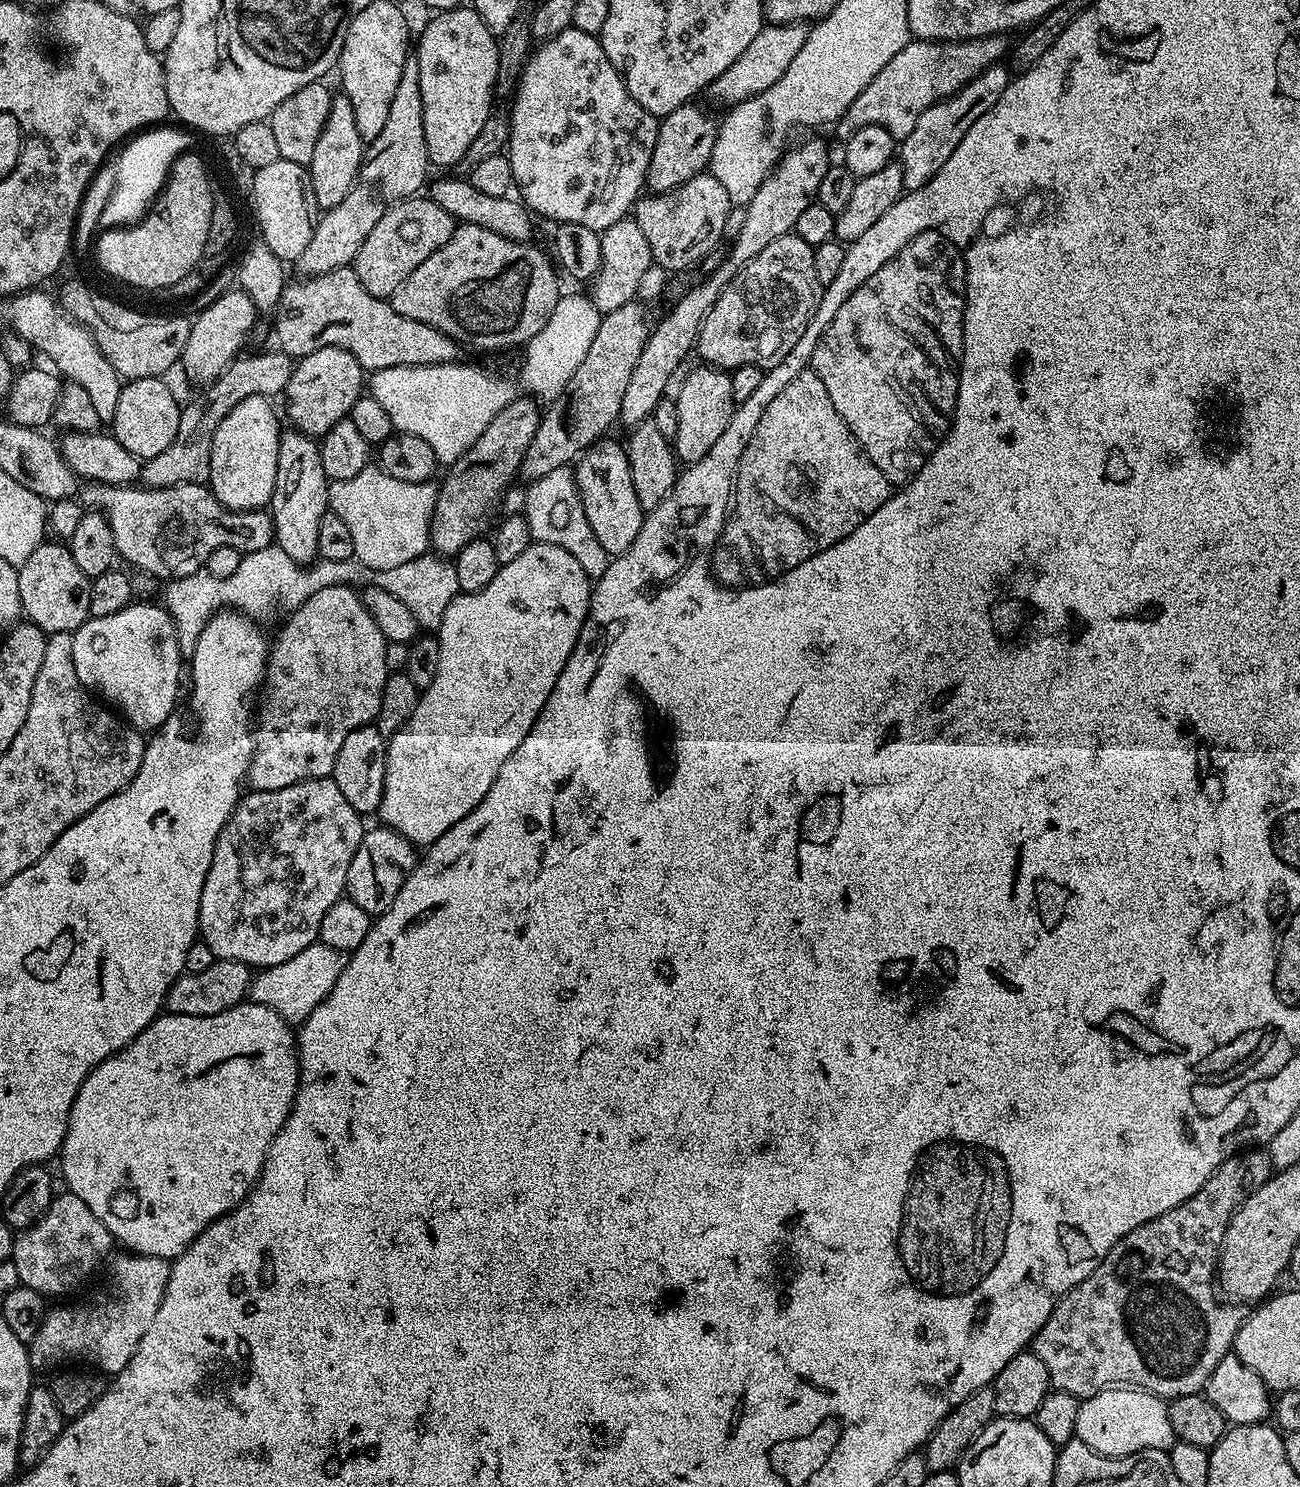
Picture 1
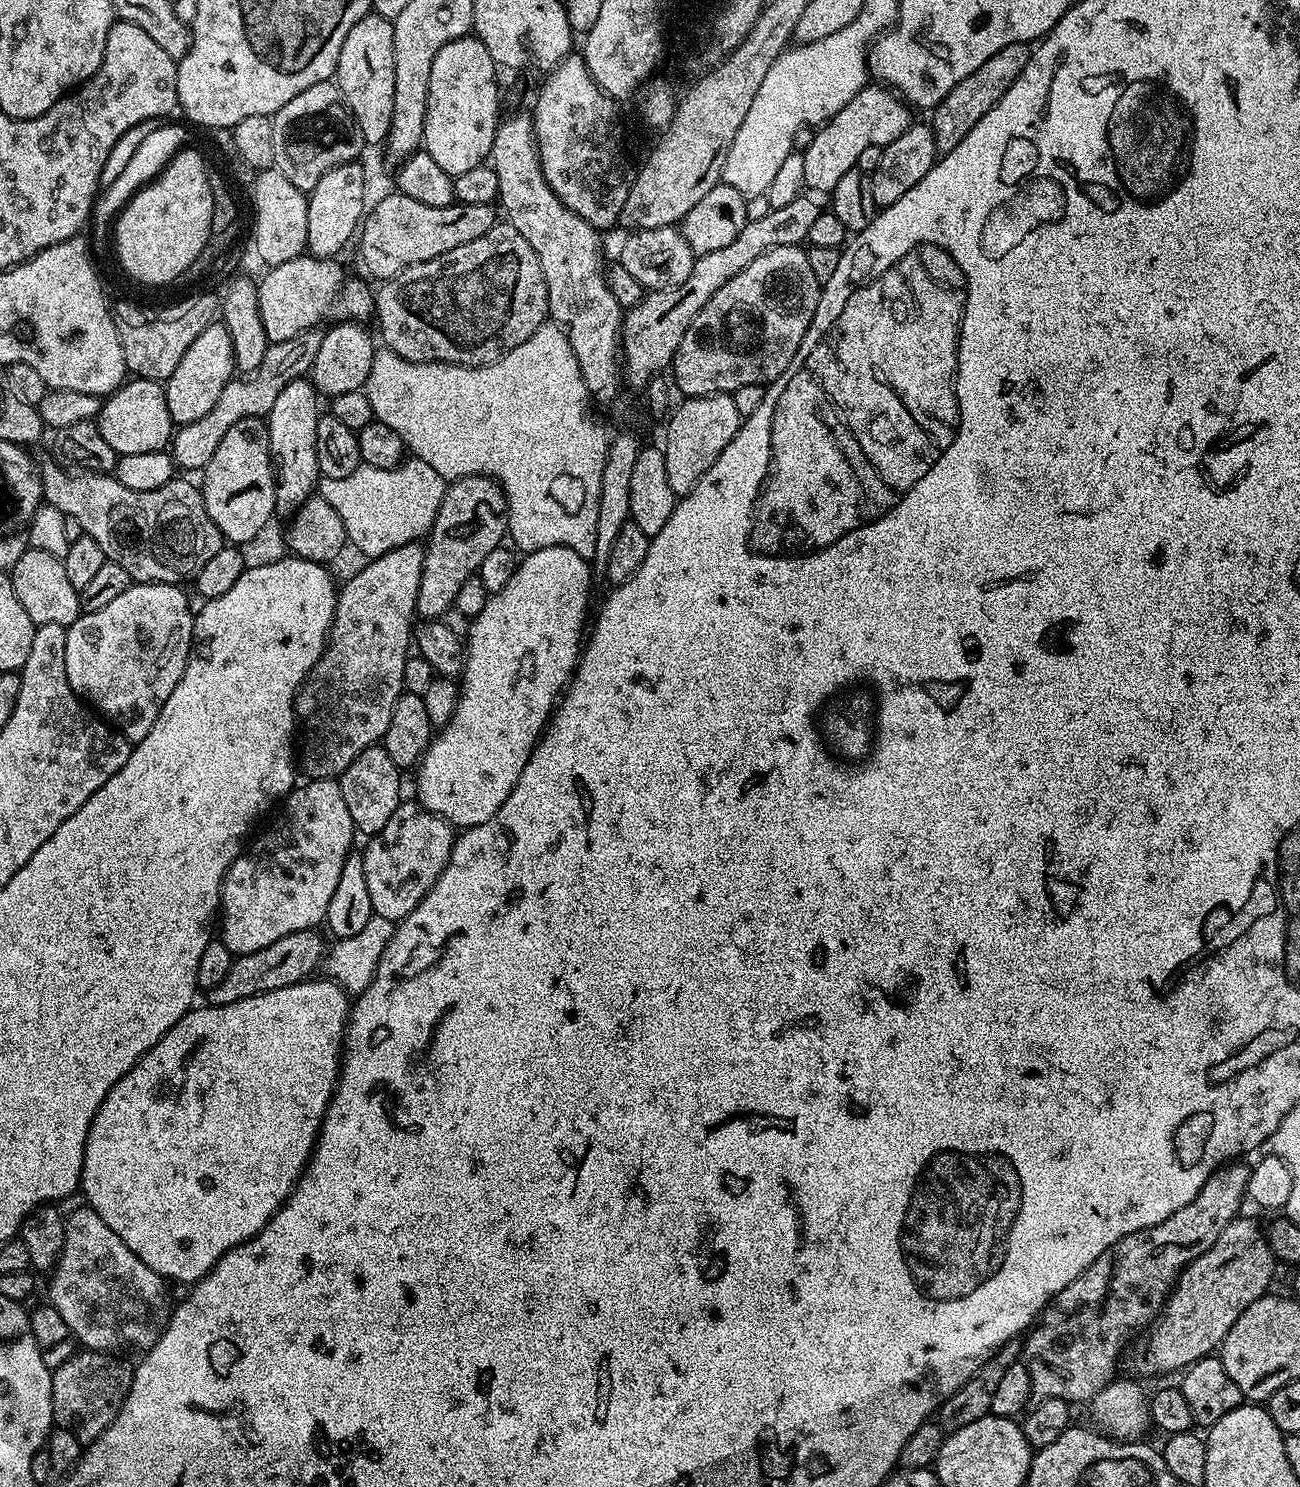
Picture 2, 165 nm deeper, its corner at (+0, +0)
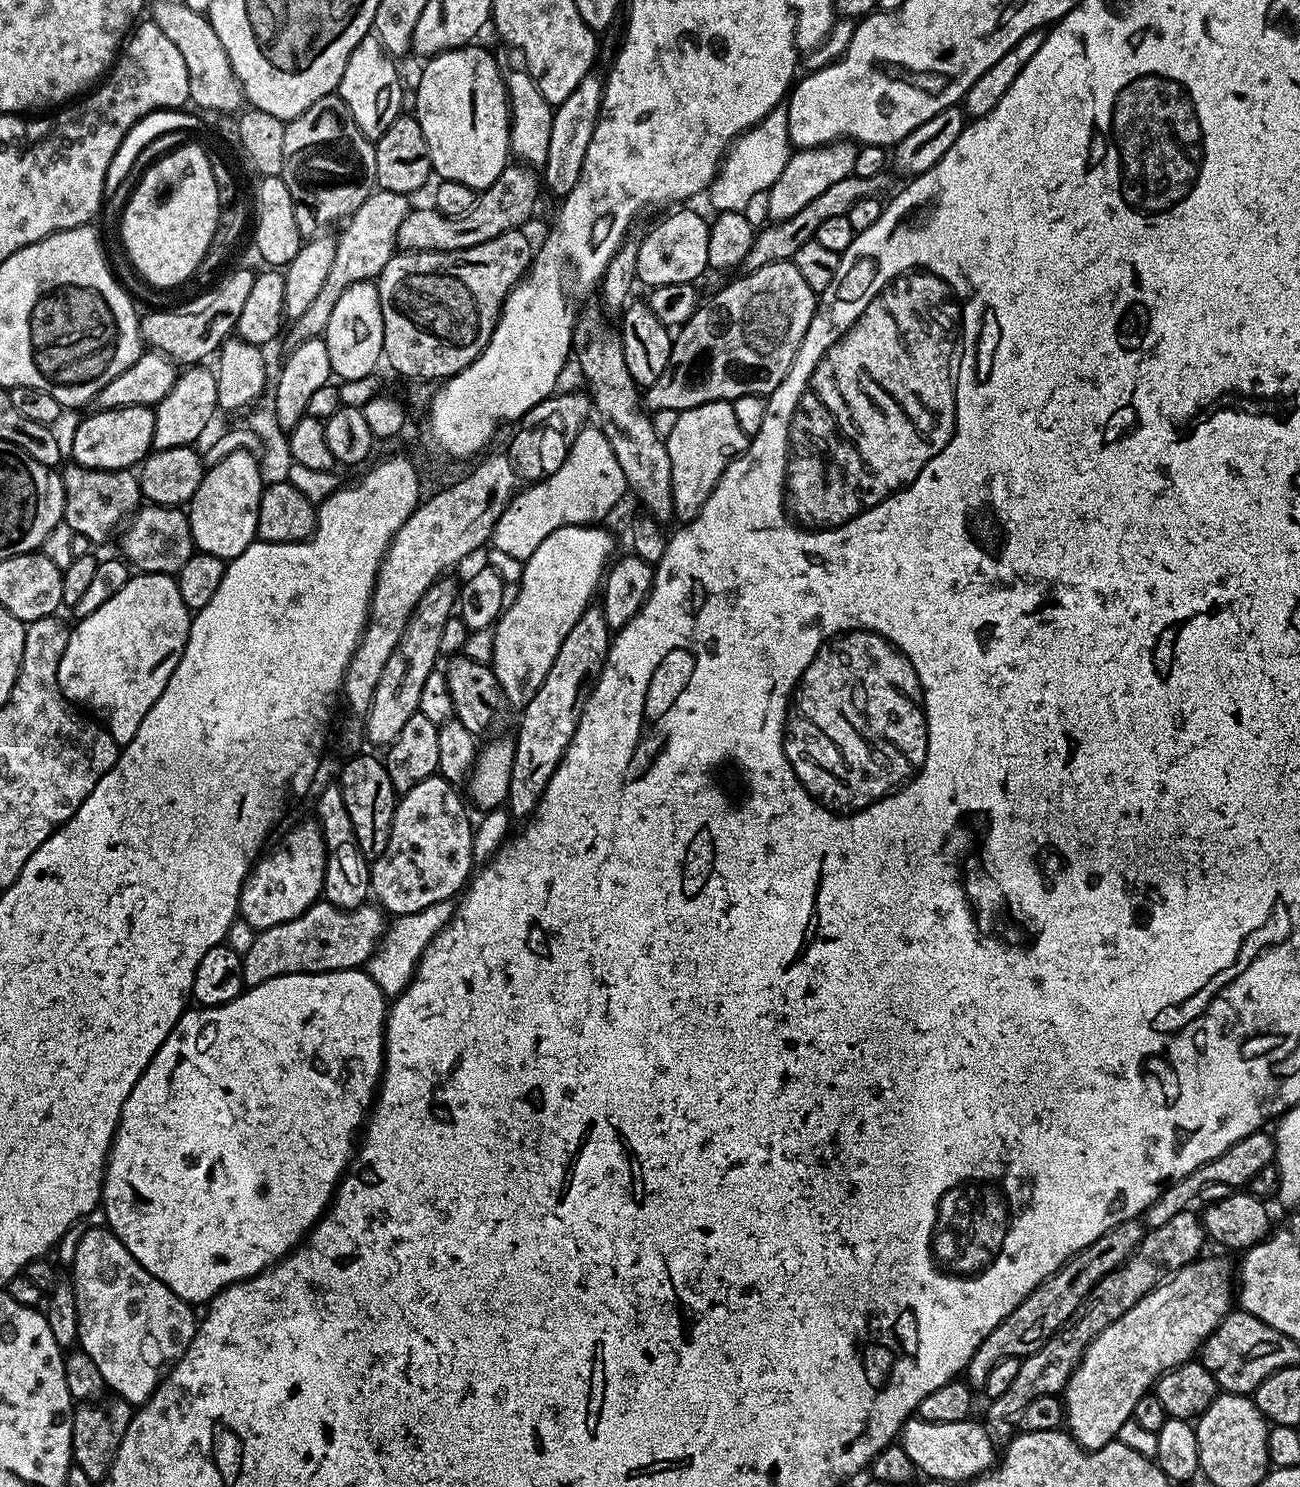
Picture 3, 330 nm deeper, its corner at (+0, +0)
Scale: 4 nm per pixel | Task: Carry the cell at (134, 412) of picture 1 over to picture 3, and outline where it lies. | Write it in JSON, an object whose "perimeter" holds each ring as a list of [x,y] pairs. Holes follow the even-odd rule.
{"perimeter":[[[126,406],[125,408],[105,408],[93,411],[93,416],[88,416],[72,432],[71,459],[82,468],[94,470],[122,470],[123,468],[135,469],[149,452],[153,451],[152,439],[154,438],[155,411],[146,406]]]}

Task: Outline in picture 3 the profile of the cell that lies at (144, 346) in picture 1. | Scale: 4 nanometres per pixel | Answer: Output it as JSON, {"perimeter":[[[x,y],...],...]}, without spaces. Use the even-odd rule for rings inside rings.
{"perimeter":[[[248,268],[232,272],[217,288],[188,304],[184,312],[148,312],[140,316],[140,338],[151,351],[160,352],[180,366],[196,366],[208,355],[215,353],[220,345],[233,335],[238,314],[254,287],[257,273]]]}

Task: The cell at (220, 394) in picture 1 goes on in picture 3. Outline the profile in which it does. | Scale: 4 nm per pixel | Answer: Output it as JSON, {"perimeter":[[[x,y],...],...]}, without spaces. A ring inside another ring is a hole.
{"perimeter":[[[377,190],[370,194],[370,198],[366,198],[366,202],[362,202],[362,206],[358,206],[354,215],[348,217],[346,223],[339,229],[341,232],[336,236],[334,262],[326,274],[318,298],[314,298],[306,314],[291,321],[292,329],[288,332],[289,345],[295,346],[307,340],[323,337],[330,322],[330,314],[338,298],[342,298],[342,290],[346,290],[346,286],[352,286],[354,282],[375,281],[379,277],[386,262],[390,262],[390,258],[397,251],[396,235],[398,226],[402,226],[402,222],[408,217],[410,211],[408,200],[409,197],[403,192]]]}

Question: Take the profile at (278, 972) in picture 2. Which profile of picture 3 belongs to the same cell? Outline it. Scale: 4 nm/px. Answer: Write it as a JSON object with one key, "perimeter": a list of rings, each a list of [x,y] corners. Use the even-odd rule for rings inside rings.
{"perimeter":[[[317,902],[302,914],[298,914],[298,918],[290,918],[290,922],[282,922],[278,926],[270,926],[255,933],[247,950],[242,953],[242,974],[245,985],[270,982],[270,978],[278,978],[286,974],[337,972],[347,968],[360,968],[367,965],[368,959],[376,952],[385,931],[385,913],[371,903],[364,904],[361,908],[336,908],[327,902]]]}

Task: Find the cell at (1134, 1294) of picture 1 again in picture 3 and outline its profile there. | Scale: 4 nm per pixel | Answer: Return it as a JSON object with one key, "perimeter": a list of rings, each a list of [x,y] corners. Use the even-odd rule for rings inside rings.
{"perimeter":[[[1189,1210],[1182,1214],[1174,1214],[1174,1218],[1166,1222],[1166,1226],[1148,1228],[1131,1258],[1110,1274],[1106,1274],[1106,1278],[1098,1281],[1094,1290],[1086,1294],[1078,1310],[1070,1314],[1066,1323],[1037,1352],[1021,1359],[1014,1382],[1010,1382],[1009,1388],[987,1405],[989,1408],[986,1424],[992,1433],[993,1441],[1011,1440],[1014,1425],[1022,1410],[1026,1410],[1027,1404],[1034,1402],[1036,1396],[1055,1396],[1063,1393],[1068,1379],[1072,1377],[1073,1370],[1080,1365],[1090,1342],[1094,1342],[1094,1338],[1098,1338],[1098,1334],[1102,1334],[1102,1330],[1106,1330],[1110,1322],[1122,1318],[1122,1314],[1126,1314],[1126,1310],[1130,1310],[1130,1306],[1134,1306],[1134,1302],[1141,1300],[1151,1288],[1159,1286],[1172,1273],[1185,1268],[1205,1251],[1204,1222],[1194,1213],[1195,1211]]]}

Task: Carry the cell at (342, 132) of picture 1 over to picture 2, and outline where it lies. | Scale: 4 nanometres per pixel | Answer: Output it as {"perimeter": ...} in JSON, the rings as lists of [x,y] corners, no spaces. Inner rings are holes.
{"perimeter":[[[353,162],[334,166],[318,178],[318,186],[307,193],[308,209],[306,210],[307,251],[321,258],[339,257],[339,252],[348,244],[348,239],[357,235],[366,215],[364,195],[368,192],[368,180],[364,177],[363,163]]]}

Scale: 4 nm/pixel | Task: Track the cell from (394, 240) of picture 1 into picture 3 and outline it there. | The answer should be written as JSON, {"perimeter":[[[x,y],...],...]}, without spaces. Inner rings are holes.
{"perimeter":[[[527,166],[506,167],[489,188],[477,195],[474,210],[470,210],[470,214],[462,214],[462,218],[444,216],[432,206],[413,207],[402,226],[398,226],[396,247],[405,252],[449,252],[490,242],[490,238],[498,238],[498,234],[523,229],[523,224],[531,218],[536,208],[540,192],[542,184],[533,169]]]}

